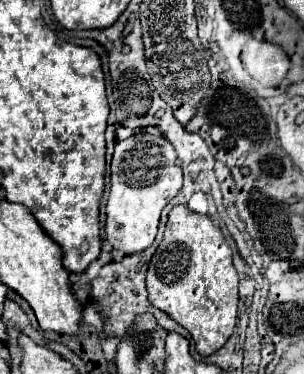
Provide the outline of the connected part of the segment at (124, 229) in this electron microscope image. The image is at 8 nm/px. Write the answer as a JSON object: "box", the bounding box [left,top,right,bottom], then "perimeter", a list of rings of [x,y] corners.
{"box":[105,128,183,254],"perimeter":[[[145,128],[131,138],[121,140],[115,146],[111,160],[111,192],[105,220],[105,232],[111,246],[123,254],[135,254],[149,248],[157,236],[161,210],[177,196],[181,184],[183,172],[177,166],[177,152],[163,134]]]}

